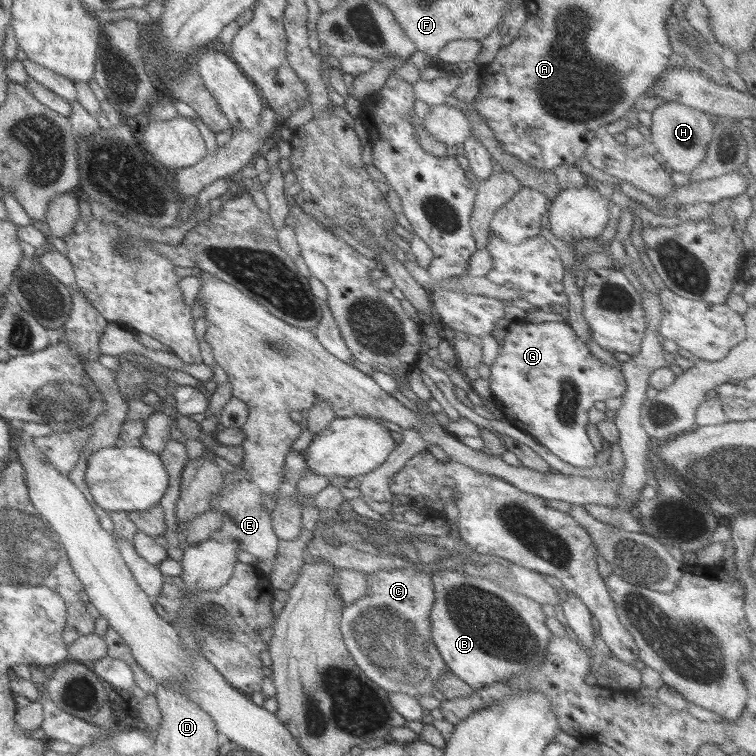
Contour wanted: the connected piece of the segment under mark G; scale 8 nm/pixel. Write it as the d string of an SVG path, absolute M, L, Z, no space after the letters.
M511 322L506 328L503 343L499 343L498 353L493 365L489 366L489 391L494 403L503 412L505 420L528 431L543 448L559 458L566 465L587 468L595 465L597 450L591 445L585 433L587 412L594 402L621 397L624 392L624 378L621 372L601 363L589 353L587 345L574 336L573 330L565 323L543 322L526 324Z

